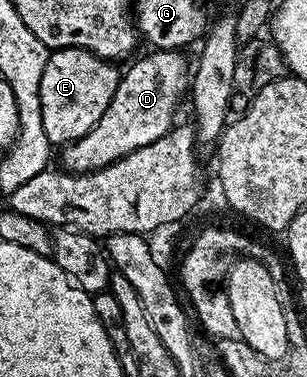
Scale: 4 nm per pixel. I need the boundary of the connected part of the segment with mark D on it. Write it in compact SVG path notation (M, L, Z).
M149 51L129 70L124 70L118 80L117 90L99 123L87 131L79 140L60 150L60 168L66 173L94 173L121 157L155 143L164 133L174 128L173 116L177 113L177 104L181 101L181 92L191 85L191 69L185 66L182 54L177 51Z

